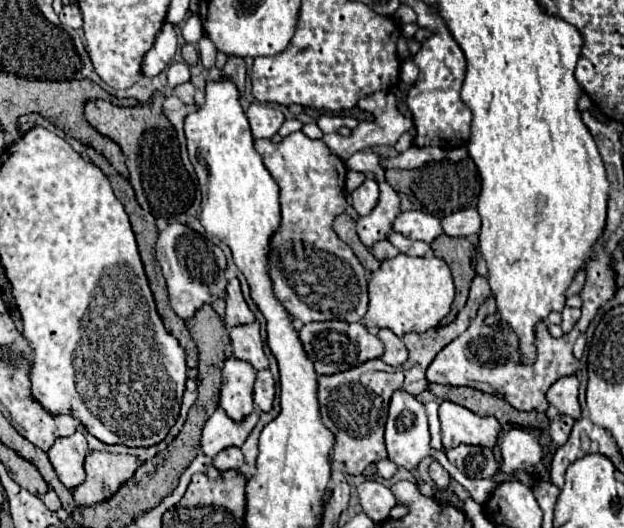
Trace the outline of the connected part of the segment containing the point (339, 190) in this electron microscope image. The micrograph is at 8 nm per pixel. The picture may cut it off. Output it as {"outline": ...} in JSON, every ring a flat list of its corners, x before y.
{"outline":[[294,132,280,144,254,140,254,148,280,186,282,220,270,238,266,264,274,296,304,324,314,320,358,322,368,310,368,272,332,230,334,218,348,206,344,196,348,166,322,140,310,140,304,132]]}

